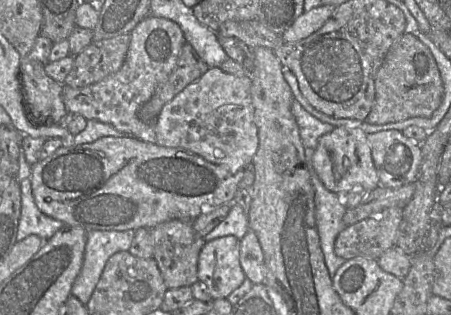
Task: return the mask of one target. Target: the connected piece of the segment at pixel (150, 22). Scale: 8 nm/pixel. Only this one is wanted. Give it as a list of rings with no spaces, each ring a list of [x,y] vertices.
[[[147,16],[130,32],[130,45],[122,67],[114,74],[89,86],[72,88],[63,84],[63,101],[67,111],[73,115],[82,115],[87,120],[98,120],[110,124],[125,136],[133,136],[145,142],[156,143],[154,124],[147,124],[138,117],[138,110],[148,102],[157,88],[167,80],[178,61],[186,39],[179,25],[162,17]]]

